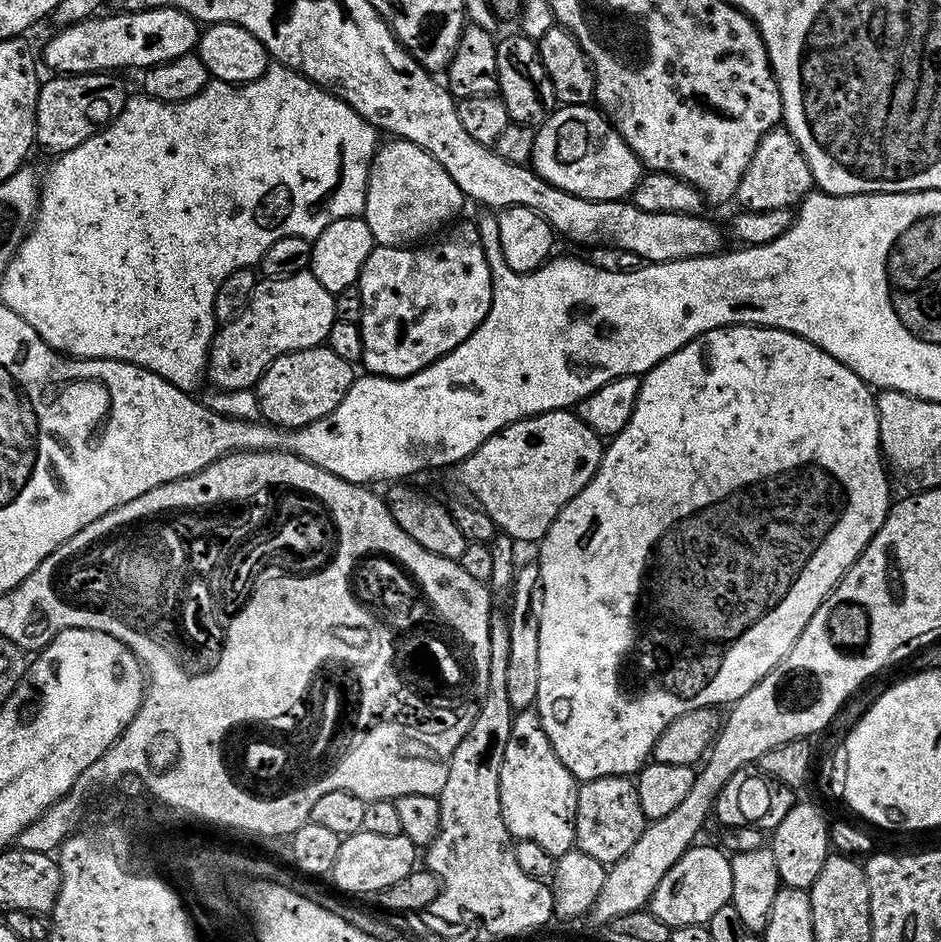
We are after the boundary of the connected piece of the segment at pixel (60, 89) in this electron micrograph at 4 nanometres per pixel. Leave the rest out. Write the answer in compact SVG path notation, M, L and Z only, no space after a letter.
M93 74L90 76L74 76L71 78L52 78L44 89L39 89L36 105L36 140L44 148L49 148L55 154L72 152L86 143L97 132L104 131L117 120L126 110L130 99L128 88L122 81L116 80L112 74Z

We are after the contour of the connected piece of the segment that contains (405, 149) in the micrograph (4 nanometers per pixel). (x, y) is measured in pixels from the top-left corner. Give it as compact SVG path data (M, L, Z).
M396 140L379 149L368 188L366 219L377 245L407 249L419 240L443 230L464 208L464 191L433 156L405 140Z

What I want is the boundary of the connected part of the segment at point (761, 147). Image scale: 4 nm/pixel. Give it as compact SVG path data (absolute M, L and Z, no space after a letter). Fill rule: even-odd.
M773 130L756 147L756 153L740 187L744 190L743 197L749 202L752 212L770 212L788 210L792 208L792 203L795 205L803 201L813 191L812 179L814 180L814 173L808 166L808 159L804 157L804 151L798 146L792 133Z

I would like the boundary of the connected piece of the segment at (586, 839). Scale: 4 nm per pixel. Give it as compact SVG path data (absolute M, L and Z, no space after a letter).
M604 776L604 784L590 780L579 789L578 815L574 823L576 839L588 855L611 866L643 838L650 821L642 810L642 798L638 794L638 783L635 779Z

